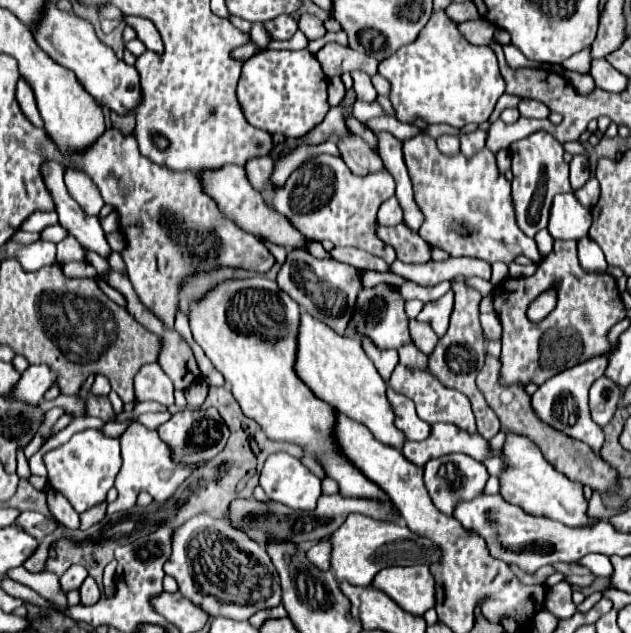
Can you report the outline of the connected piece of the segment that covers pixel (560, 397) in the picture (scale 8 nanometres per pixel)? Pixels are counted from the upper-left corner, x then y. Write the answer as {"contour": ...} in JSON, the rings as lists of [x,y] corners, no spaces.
{"contour":[[[593,357],[591,361],[585,361],[583,365],[565,369],[563,373],[551,377],[531,397],[533,409],[541,421],[547,421],[547,425],[559,429],[561,433],[567,433],[569,437],[587,443],[591,449],[595,449],[595,453],[599,453],[599,449],[603,445],[603,431],[591,419],[587,397],[589,397],[591,385],[605,373],[605,369],[607,369],[607,357]]]}

